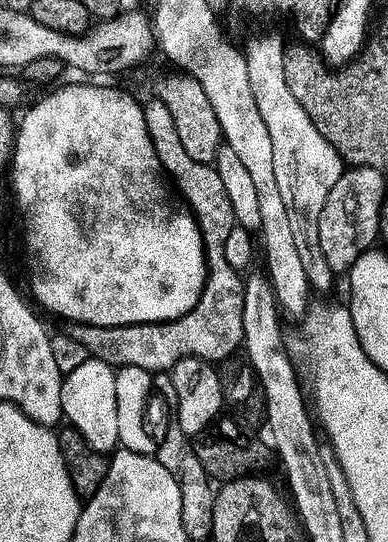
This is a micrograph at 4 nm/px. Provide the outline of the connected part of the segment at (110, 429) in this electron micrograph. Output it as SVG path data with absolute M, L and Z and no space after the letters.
M90 358L86 364L79 366L79 370L75 370L71 375L64 377L61 385L63 410L65 411L64 419L95 451L104 456L116 451L120 445L116 377L116 369L102 360Z

